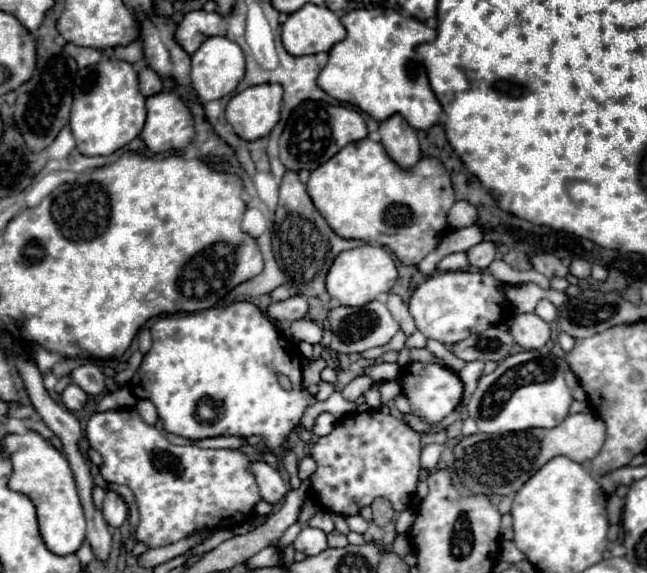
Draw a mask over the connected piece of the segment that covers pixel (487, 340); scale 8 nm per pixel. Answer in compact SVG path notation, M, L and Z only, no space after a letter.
M491 327L481 335L469 335L469 339L453 343L453 355L463 361L501 361L511 353L513 345L509 331Z

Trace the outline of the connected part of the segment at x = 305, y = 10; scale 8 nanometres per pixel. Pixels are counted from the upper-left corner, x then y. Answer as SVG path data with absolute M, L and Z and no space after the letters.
M307 3L289 15L283 23L281 37L289 55L313 55L329 51L335 43L345 39L345 27L325 5Z

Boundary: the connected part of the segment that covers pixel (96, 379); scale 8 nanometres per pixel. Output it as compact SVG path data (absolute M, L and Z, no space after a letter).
M79 365L71 371L71 381L89 395L105 393L105 375L97 365Z

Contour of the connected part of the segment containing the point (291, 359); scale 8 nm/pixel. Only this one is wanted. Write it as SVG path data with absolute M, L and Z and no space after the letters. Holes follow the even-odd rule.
M239 301L239 303L233 303L233 305L227 305L227 307L211 307L211 309L205 309L205 311L195 311L195 313L181 313L181 315L169 315L169 317L161 317L153 323L151 327L151 335L153 335L153 347L151 351L143 357L139 369L137 369L137 377L133 377L129 381L129 387L133 391L135 397L139 399L149 399L153 401L153 405L157 407L157 413L159 417L163 419L163 427L165 431L173 433L173 435L181 435L181 437L189 437L189 439L205 439L205 437L219 437L219 435L237 435L237 437L249 437L249 435L261 435L265 439L265 445L267 447L287 447L285 441L287 441L287 435L299 425L301 421L301 415L305 413L305 409L309 405L315 403L315 397L309 395L307 391L301 389L301 353L297 351L297 343L293 341L287 341L273 325L273 321L269 317L265 317L255 305L251 303L245 303L245 301ZM277 375L287 375L293 389L291 391L285 391L279 381L277 381Z

